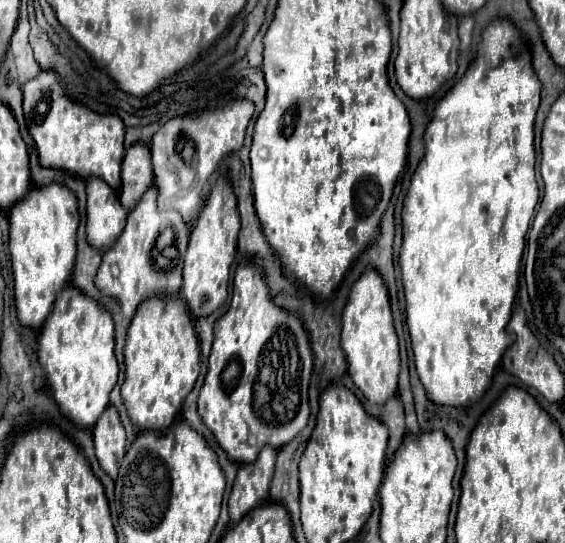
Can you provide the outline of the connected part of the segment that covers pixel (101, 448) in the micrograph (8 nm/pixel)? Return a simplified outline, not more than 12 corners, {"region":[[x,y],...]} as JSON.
{"region":[[114,406],[92,428],[96,458],[116,478],[126,452],[124,426]]}

